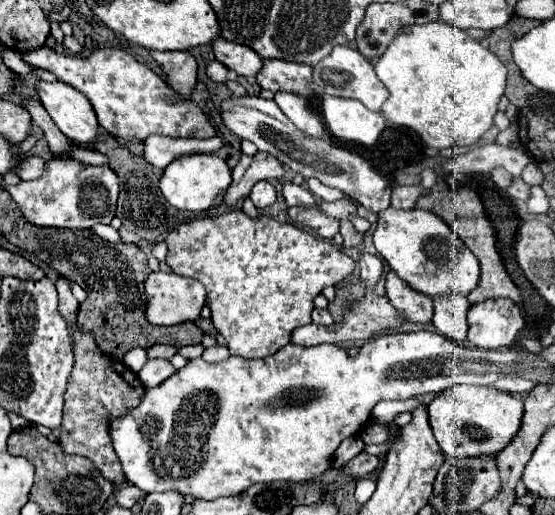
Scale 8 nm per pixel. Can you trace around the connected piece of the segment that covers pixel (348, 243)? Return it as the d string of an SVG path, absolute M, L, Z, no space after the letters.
M341 220L341 236L343 236L343 248L347 248L347 250L359 248L363 242L363 234L359 234L355 230L351 220Z

